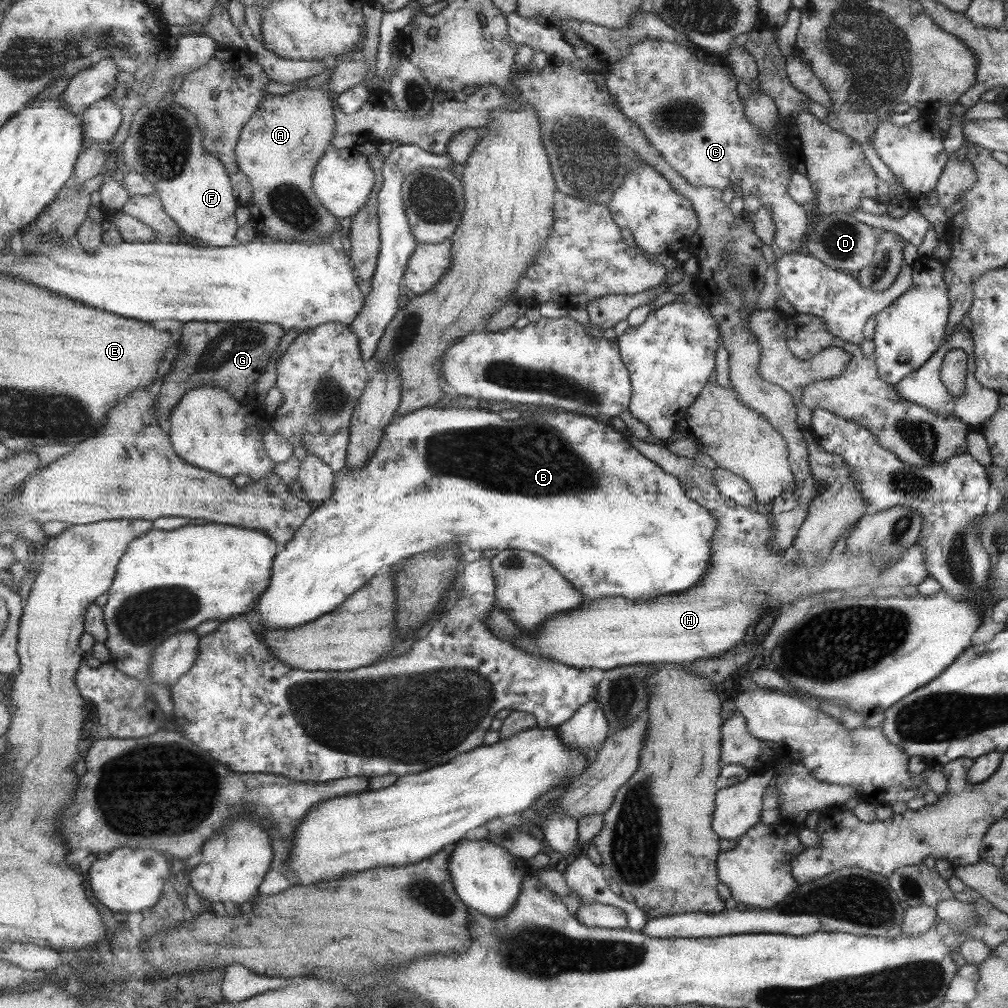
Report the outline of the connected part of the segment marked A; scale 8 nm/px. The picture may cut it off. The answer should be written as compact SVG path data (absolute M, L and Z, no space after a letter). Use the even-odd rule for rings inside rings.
M328 81L321 85L295 88L281 95L265 94L261 107L251 117L243 129L237 145L237 158L244 174L251 180L254 198L247 204L251 211L250 223L258 233L274 237L281 242L304 242L313 244L322 238L331 238L339 234L343 228L336 217L316 195L314 177L316 167L329 148L338 129L338 118L333 108L333 98L337 94L332 91Z

